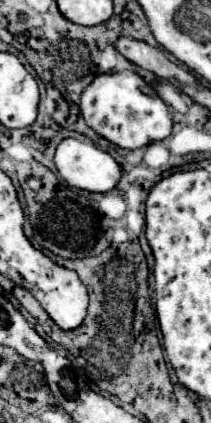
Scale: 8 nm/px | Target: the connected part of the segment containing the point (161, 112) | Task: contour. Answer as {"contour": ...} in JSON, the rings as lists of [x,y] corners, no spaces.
{"contour":[[[132,71],[98,75],[92,85],[82,91],[80,111],[88,127],[122,149],[140,149],[172,133],[172,117],[166,103]]]}

